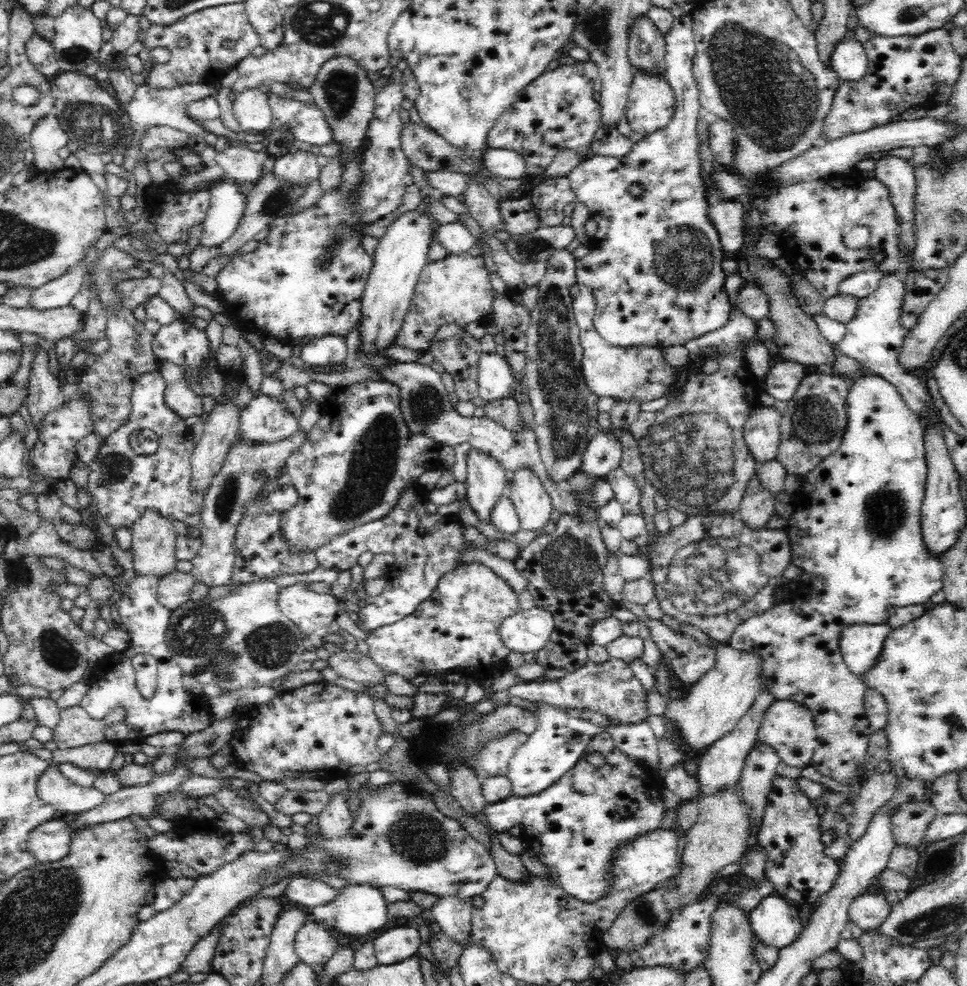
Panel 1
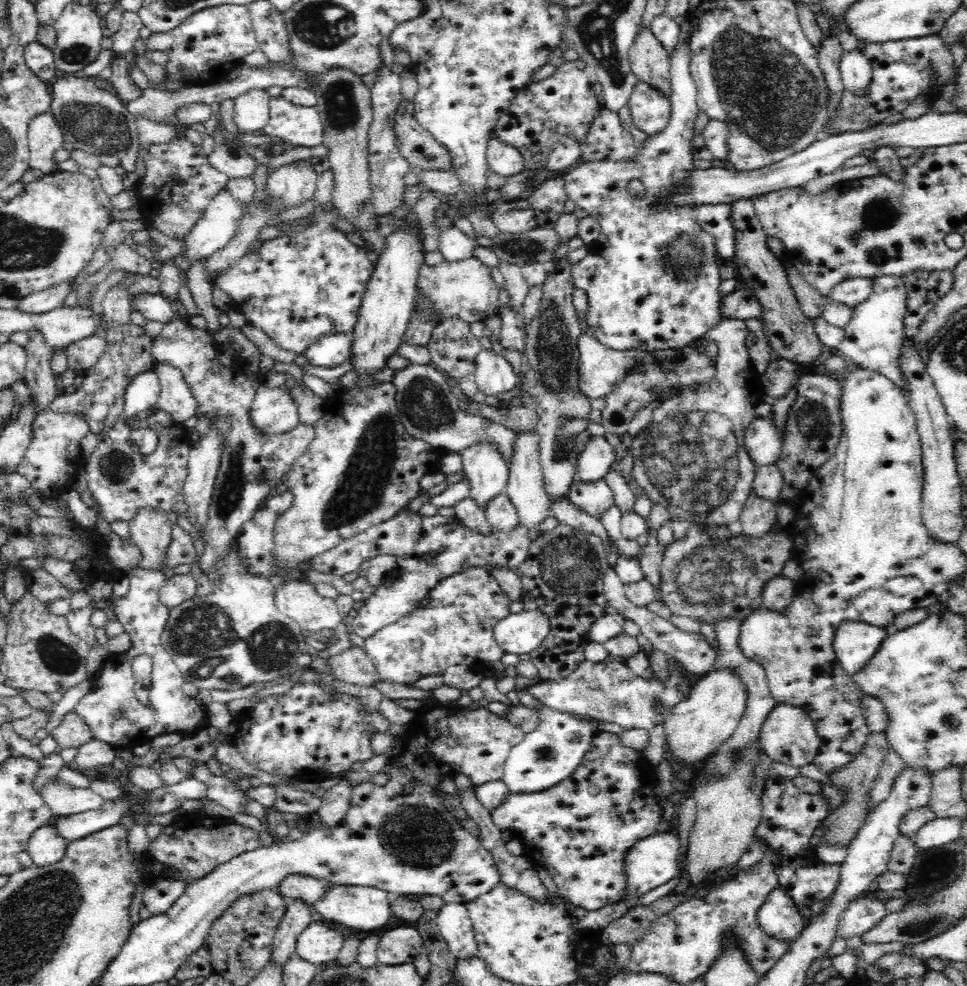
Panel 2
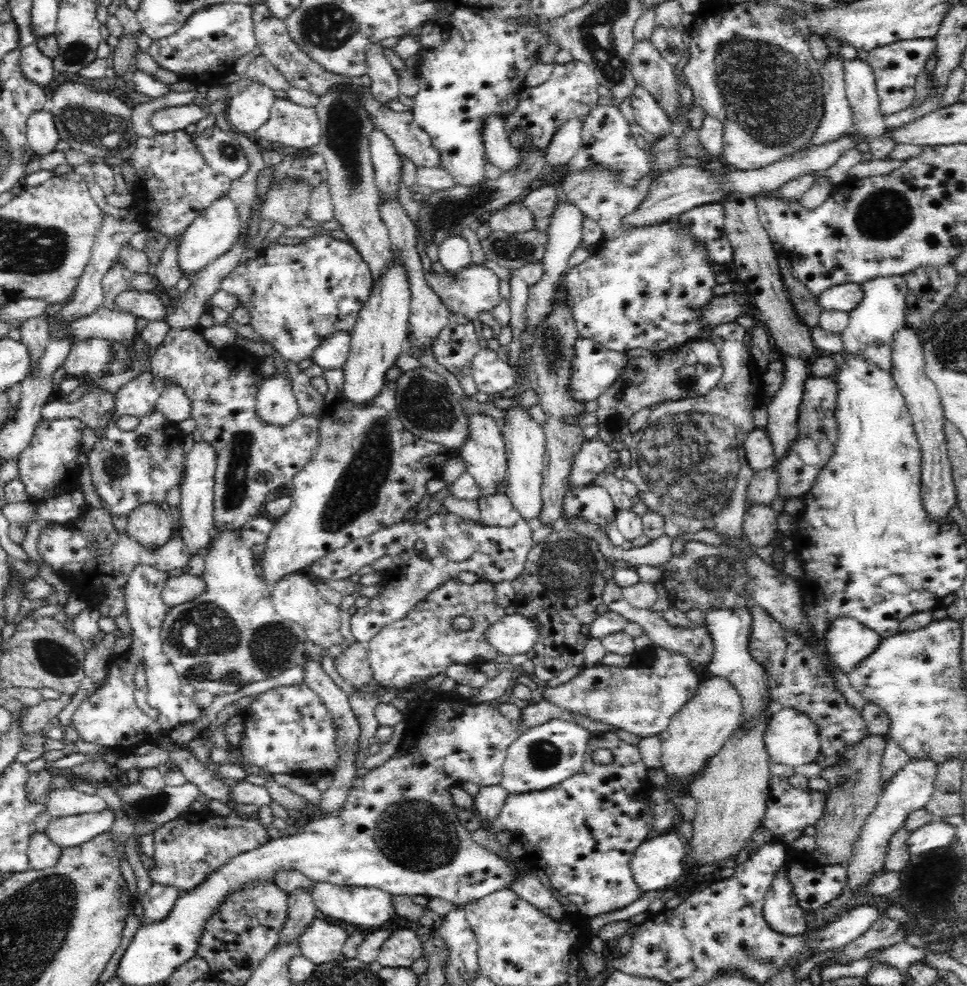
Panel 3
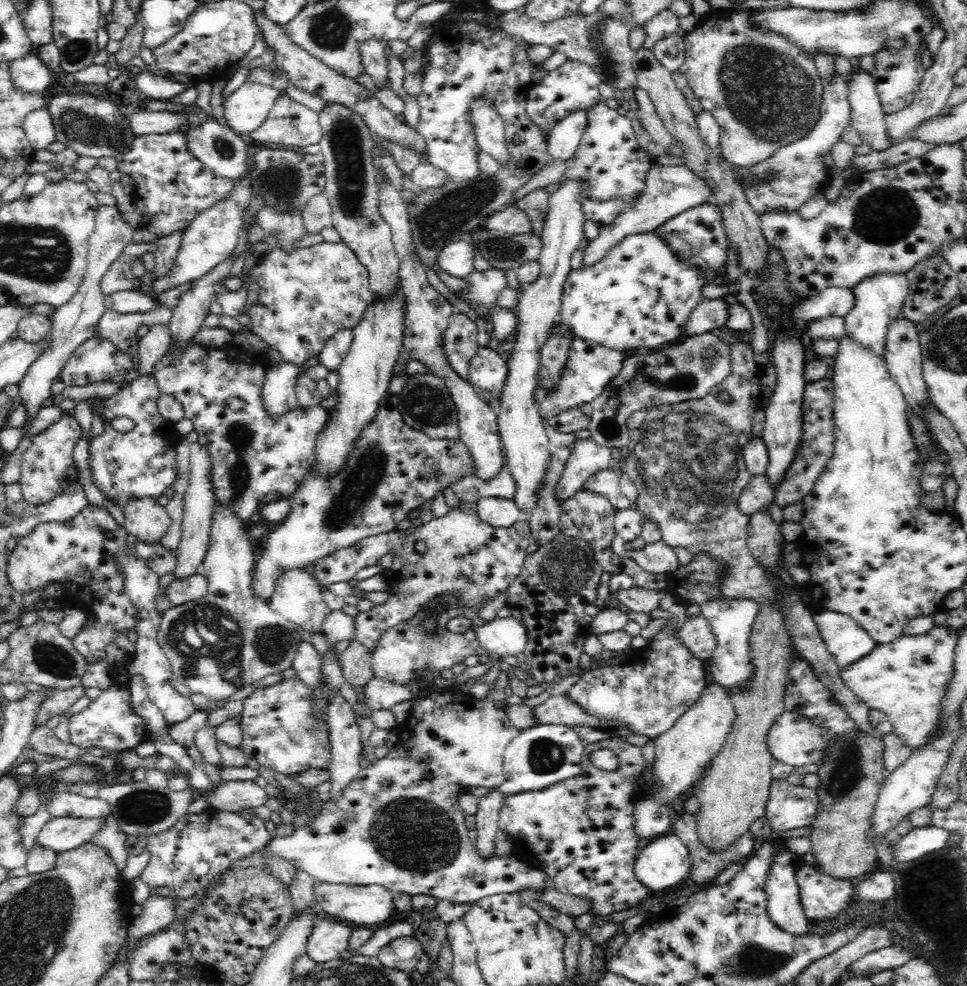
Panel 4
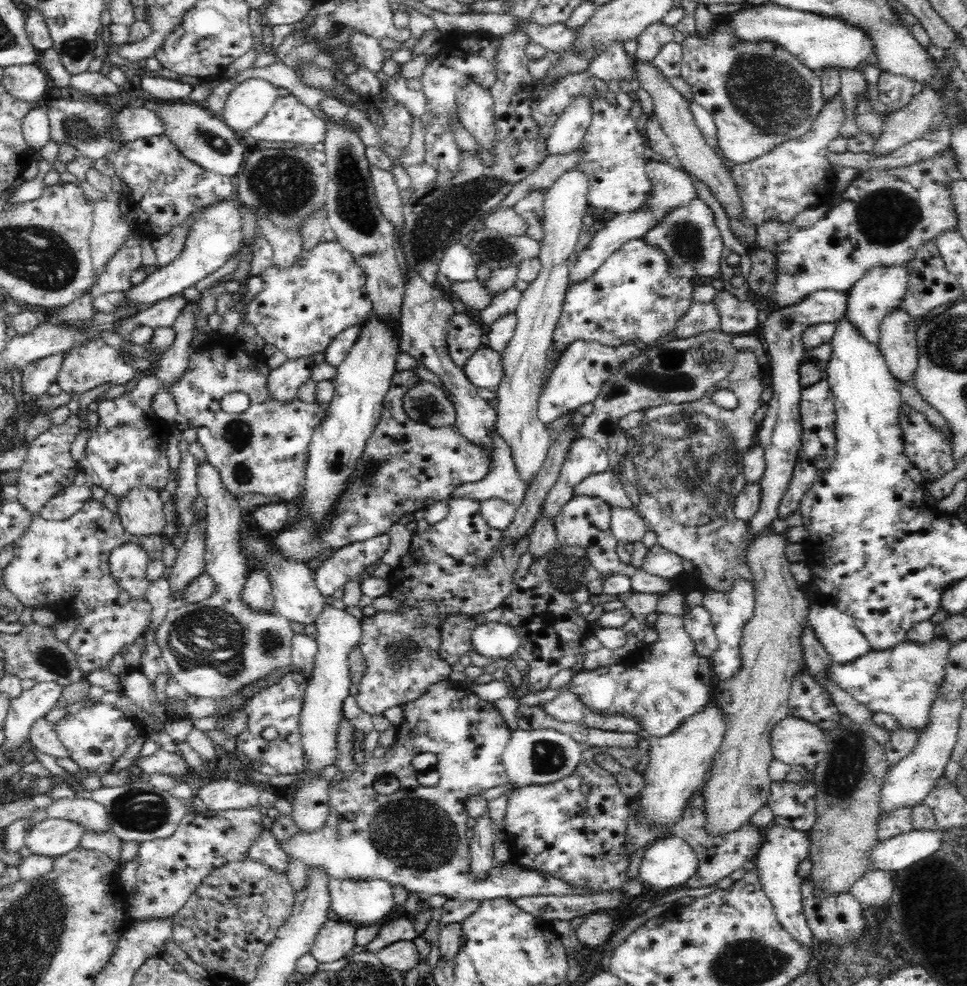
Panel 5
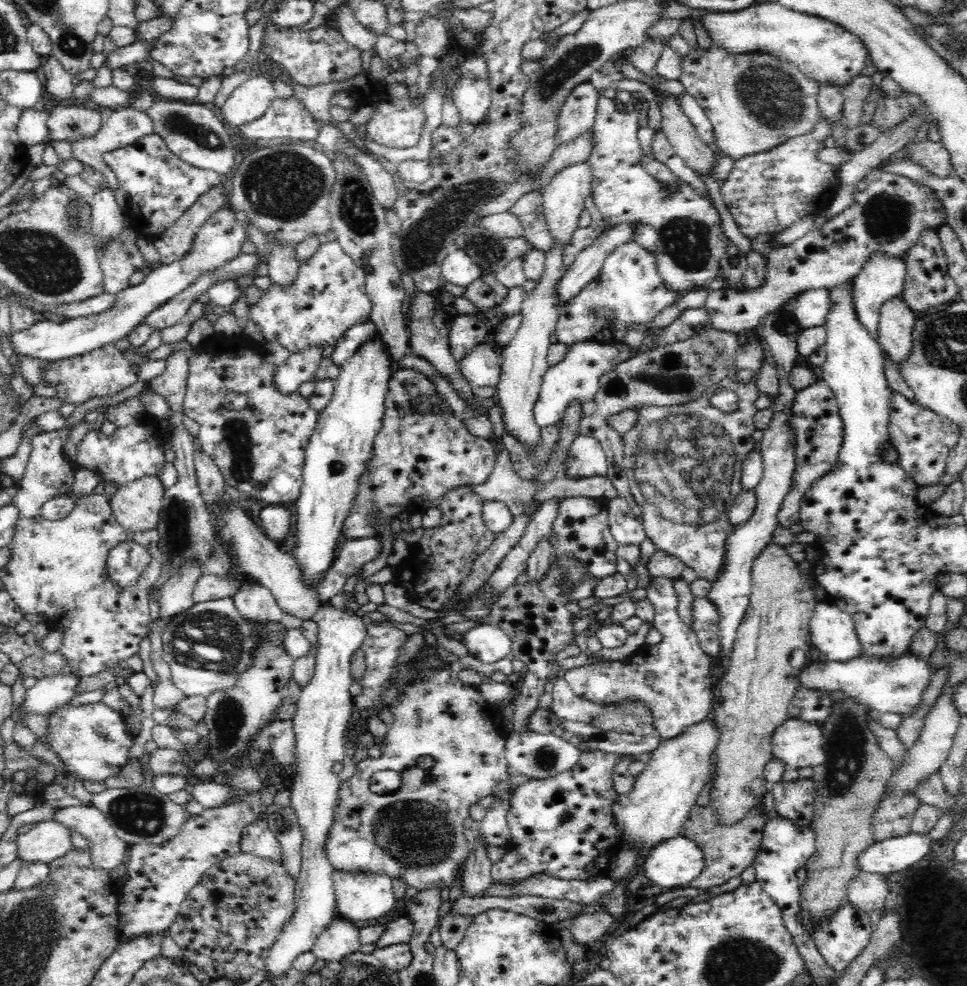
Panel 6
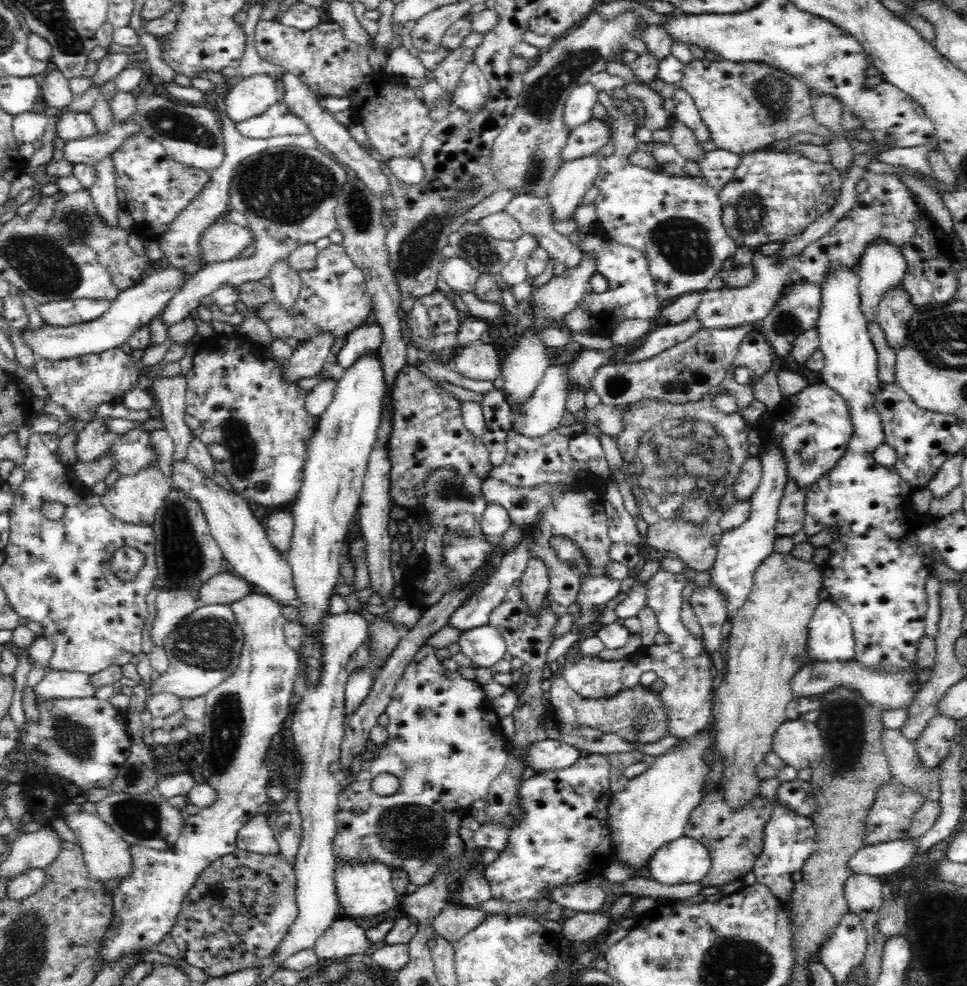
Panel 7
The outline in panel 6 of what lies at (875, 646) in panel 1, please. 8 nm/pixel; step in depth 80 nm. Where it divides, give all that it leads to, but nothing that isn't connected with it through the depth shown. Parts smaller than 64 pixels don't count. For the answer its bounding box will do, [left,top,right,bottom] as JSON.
[809,597,862,662]

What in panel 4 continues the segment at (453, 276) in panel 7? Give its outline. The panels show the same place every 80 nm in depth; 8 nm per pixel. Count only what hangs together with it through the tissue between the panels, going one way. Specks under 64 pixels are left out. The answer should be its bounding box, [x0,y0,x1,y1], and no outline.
[438,237,475,279]

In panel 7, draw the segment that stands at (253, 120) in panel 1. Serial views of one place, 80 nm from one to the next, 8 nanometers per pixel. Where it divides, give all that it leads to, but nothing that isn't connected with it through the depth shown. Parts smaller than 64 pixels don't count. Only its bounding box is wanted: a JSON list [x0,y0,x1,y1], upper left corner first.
[224,73,278,123]

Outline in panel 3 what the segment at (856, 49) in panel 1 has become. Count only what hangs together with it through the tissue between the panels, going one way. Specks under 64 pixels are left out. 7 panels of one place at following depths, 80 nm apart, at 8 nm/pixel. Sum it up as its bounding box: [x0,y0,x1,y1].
[843,58,896,160]

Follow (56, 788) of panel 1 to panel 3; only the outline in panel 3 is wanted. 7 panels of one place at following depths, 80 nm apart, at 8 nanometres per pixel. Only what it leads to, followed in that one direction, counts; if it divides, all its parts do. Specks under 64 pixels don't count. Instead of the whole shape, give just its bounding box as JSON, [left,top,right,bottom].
[47,788,108,819]

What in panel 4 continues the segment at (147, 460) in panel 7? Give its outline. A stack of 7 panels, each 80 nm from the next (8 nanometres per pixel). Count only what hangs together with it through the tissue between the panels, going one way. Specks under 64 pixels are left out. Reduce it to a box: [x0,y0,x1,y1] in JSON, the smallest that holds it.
[88,374,185,509]

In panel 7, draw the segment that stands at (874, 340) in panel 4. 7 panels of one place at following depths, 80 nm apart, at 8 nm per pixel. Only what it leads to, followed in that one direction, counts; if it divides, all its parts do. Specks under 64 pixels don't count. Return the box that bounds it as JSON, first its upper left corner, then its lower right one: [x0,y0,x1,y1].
[860,239,907,323]

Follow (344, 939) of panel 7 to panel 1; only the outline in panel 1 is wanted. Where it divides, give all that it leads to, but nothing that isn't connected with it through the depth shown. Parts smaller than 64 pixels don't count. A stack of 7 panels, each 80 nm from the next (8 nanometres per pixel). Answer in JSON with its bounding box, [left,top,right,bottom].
[294,922,339,968]

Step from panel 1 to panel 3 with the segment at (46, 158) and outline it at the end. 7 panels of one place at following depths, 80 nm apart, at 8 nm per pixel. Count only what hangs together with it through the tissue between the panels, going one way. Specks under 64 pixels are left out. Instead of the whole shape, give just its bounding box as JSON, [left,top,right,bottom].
[10,108,61,197]

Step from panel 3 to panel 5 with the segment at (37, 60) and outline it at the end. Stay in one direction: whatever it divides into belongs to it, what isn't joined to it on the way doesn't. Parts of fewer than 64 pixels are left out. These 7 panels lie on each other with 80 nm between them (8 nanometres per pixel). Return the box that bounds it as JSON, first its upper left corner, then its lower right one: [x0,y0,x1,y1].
[2,64,49,102]

